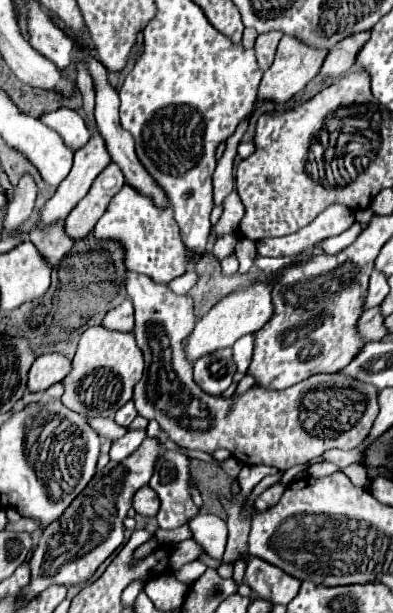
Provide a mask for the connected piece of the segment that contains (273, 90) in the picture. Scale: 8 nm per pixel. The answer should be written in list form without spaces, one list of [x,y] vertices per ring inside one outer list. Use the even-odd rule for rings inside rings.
[[[284,35],[280,45],[278,45],[276,59],[274,59],[272,67],[262,77],[258,97],[262,97],[264,101],[272,99],[272,101],[278,101],[278,103],[288,101],[294,93],[302,91],[318,75],[326,55],[328,55],[328,51],[318,51],[314,47],[306,47],[306,43],[298,43],[298,39],[294,39],[292,35]]]

